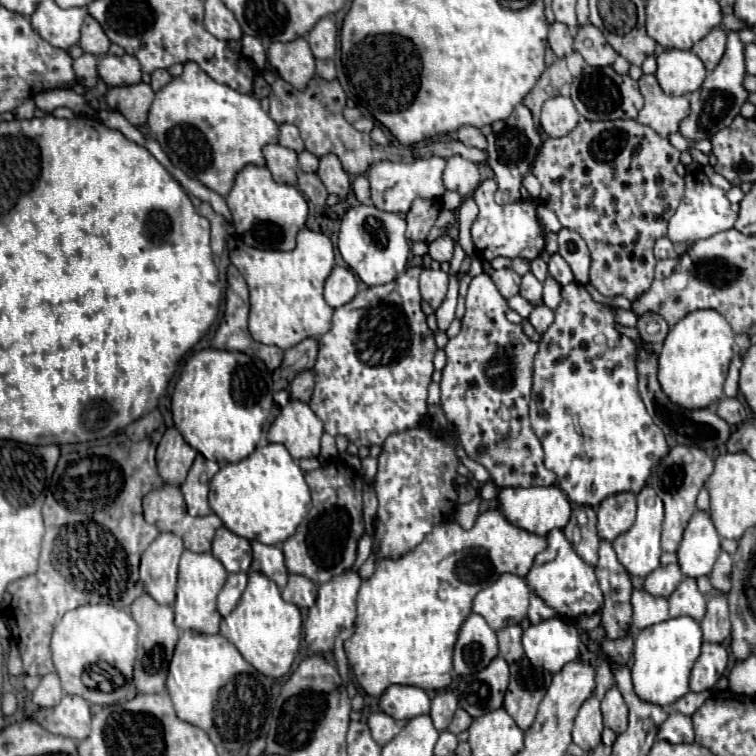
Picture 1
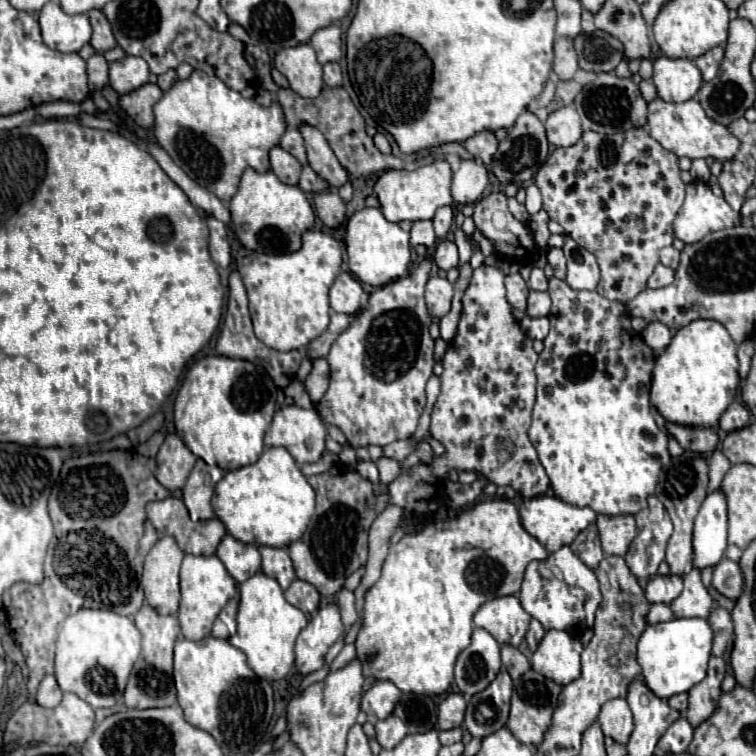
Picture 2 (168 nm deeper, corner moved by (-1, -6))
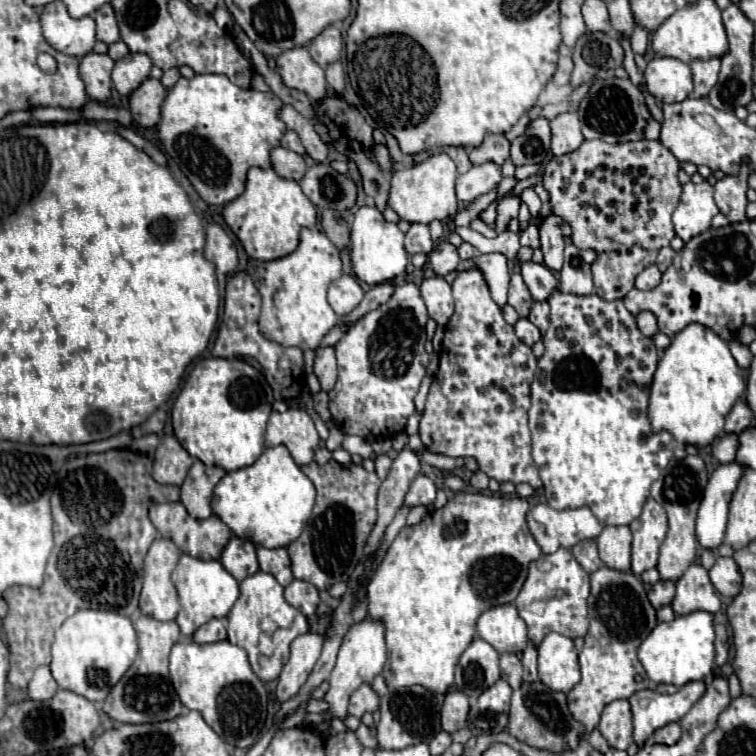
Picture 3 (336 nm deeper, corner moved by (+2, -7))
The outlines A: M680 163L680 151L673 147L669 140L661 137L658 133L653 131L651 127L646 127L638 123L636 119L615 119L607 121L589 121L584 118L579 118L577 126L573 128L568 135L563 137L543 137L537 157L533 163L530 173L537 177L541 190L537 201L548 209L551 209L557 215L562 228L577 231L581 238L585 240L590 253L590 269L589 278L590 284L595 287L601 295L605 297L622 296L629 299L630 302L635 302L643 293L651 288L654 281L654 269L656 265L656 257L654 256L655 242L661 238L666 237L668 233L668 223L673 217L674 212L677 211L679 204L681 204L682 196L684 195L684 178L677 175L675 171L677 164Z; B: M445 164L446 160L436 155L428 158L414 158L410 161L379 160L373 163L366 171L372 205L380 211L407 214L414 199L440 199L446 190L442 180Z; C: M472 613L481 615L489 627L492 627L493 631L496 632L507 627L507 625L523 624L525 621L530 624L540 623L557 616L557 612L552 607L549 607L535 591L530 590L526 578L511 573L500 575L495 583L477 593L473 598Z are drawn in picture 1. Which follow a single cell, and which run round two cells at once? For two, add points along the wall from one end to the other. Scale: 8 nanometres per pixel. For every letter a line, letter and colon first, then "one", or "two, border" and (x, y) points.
A: one
B: one
C: two, border (530, 590), (528, 605), (526, 620)

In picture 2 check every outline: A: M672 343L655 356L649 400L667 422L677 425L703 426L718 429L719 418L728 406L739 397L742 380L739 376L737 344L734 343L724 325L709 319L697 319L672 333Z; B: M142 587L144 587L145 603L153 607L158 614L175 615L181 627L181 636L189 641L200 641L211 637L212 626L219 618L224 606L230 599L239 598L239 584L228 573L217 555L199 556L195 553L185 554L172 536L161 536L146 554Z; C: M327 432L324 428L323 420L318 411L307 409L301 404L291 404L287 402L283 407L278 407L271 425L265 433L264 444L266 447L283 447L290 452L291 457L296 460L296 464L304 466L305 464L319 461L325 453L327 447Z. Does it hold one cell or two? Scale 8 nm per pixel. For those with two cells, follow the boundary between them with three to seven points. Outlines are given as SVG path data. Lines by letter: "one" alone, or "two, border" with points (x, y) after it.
A: one
B: two, border (185, 554), (178, 572), (180, 598), (177, 615)
C: one

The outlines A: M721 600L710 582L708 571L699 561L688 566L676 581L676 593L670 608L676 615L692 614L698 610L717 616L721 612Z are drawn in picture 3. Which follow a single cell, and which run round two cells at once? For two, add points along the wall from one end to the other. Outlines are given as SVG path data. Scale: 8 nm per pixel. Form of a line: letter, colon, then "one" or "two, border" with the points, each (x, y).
A: one

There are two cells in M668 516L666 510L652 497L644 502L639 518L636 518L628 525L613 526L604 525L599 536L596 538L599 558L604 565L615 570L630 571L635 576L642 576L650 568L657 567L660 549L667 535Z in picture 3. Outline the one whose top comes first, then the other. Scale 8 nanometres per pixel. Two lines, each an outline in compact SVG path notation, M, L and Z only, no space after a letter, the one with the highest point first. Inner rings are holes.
M649 497L639 518L628 525L632 532L630 572L640 577L650 568L657 567L661 545L667 535L668 516L663 506Z
M604 525L596 538L599 558L615 570L630 571L632 532L629 525Z

